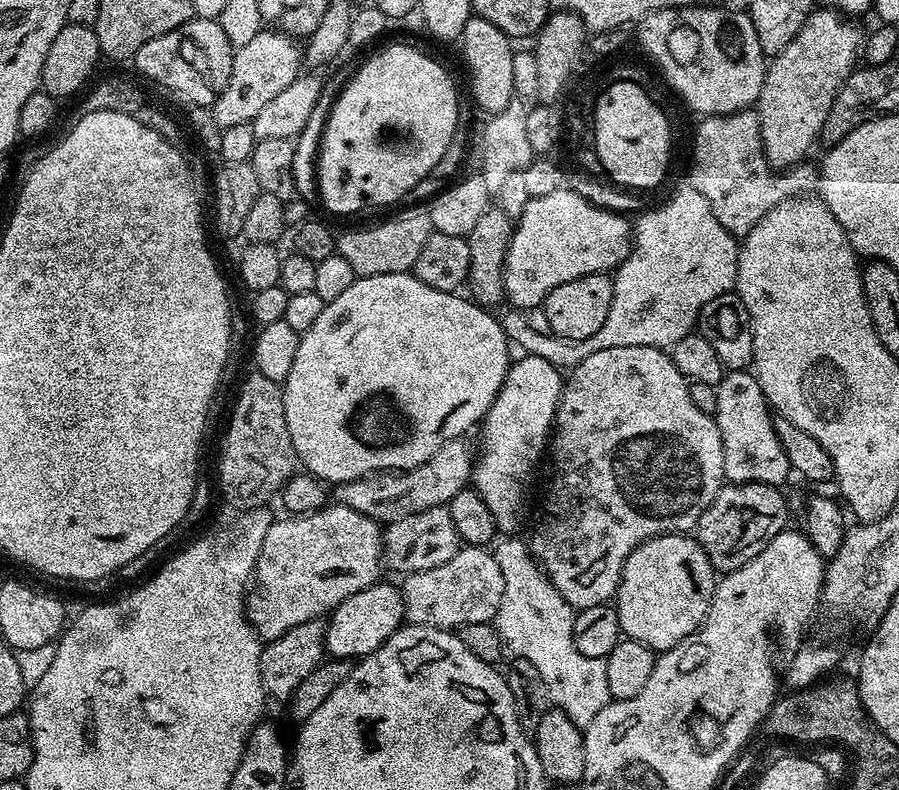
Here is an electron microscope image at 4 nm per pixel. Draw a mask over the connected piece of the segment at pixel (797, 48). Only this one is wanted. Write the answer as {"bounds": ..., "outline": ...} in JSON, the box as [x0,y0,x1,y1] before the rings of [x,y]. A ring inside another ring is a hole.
{"bounds":[758,6,862,170],"outline":[[[820,6],[811,12],[789,44],[767,61],[758,111],[764,153],[773,169],[787,170],[801,163],[812,143],[820,140],[826,114],[830,114],[838,90],[857,67],[861,44],[862,32],[860,36],[856,22],[835,8]]]}

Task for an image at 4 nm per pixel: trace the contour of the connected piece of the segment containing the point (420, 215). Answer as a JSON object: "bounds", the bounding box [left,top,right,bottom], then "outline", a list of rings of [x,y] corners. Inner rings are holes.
{"bounds":[336,206,432,277],"outline":[[[412,206],[404,208],[377,224],[368,224],[365,228],[352,228],[349,232],[340,232],[336,237],[336,252],[350,262],[356,277],[373,276],[374,274],[398,274],[412,272],[414,262],[418,262],[418,254],[422,246],[426,246],[426,238],[432,236],[432,223],[427,207]]]}

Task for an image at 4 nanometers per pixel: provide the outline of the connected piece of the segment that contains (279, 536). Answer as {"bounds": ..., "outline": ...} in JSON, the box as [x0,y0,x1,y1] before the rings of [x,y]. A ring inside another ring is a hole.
{"bounds":[246,503,384,641],"outline":[[[329,503],[311,516],[289,515],[270,526],[258,554],[246,611],[261,641],[277,640],[294,626],[324,618],[350,594],[381,579],[384,537],[381,525],[345,504]]]}

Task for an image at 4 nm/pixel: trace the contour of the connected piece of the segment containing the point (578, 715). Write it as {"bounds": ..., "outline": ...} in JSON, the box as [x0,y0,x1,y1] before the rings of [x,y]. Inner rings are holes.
{"bounds":[494,538,612,730],"outline":[[[520,538],[501,539],[494,548],[504,583],[502,606],[498,606],[494,621],[495,630],[513,657],[530,662],[530,666],[542,674],[542,682],[546,682],[548,687],[549,701],[583,730],[594,722],[598,710],[612,700],[606,682],[606,659],[595,660],[578,654],[578,646],[574,646],[576,617],[573,608],[549,582],[548,575],[532,555],[531,547],[516,539]]]}

